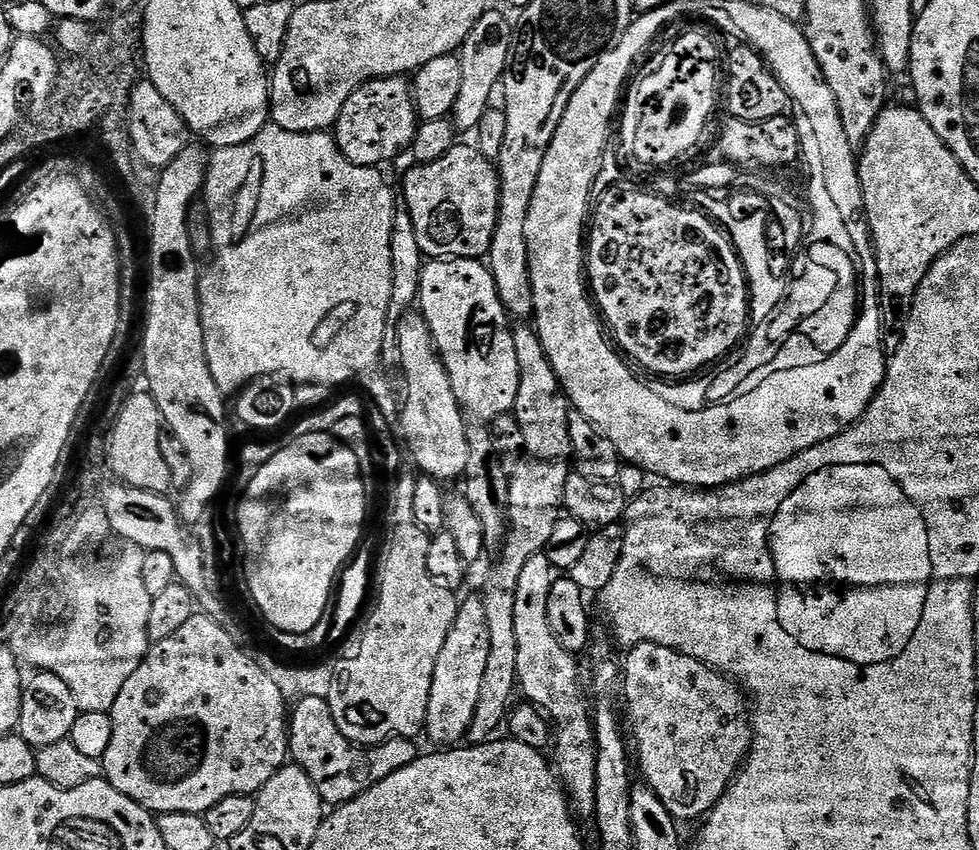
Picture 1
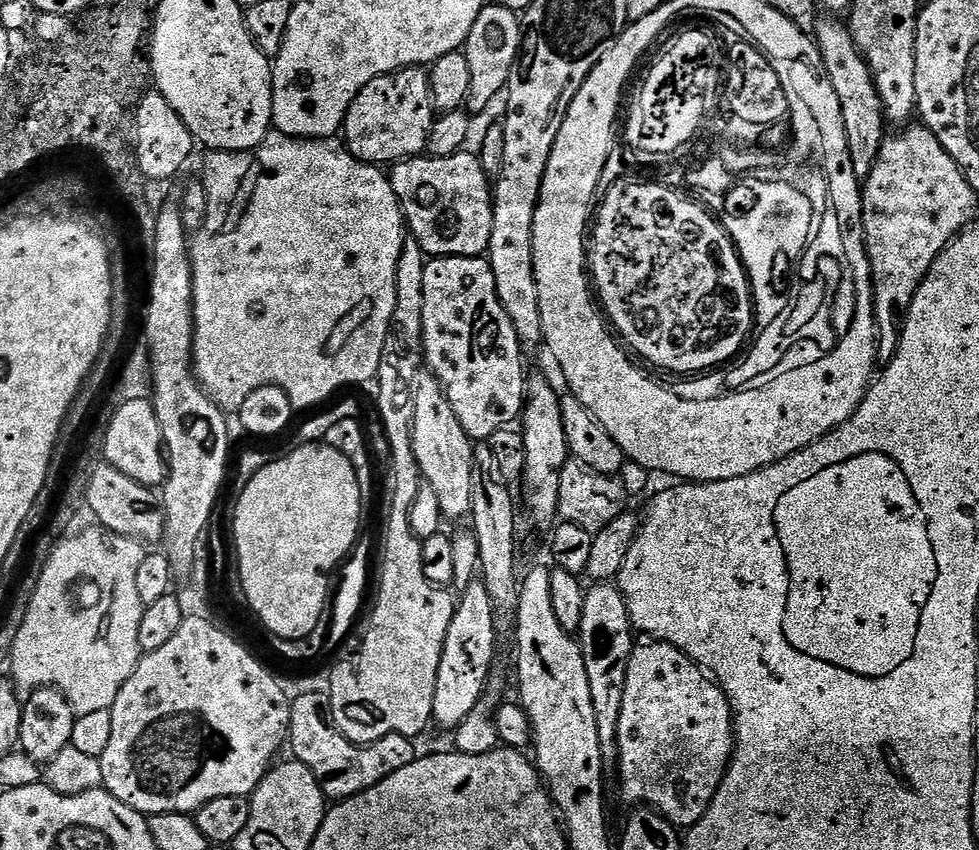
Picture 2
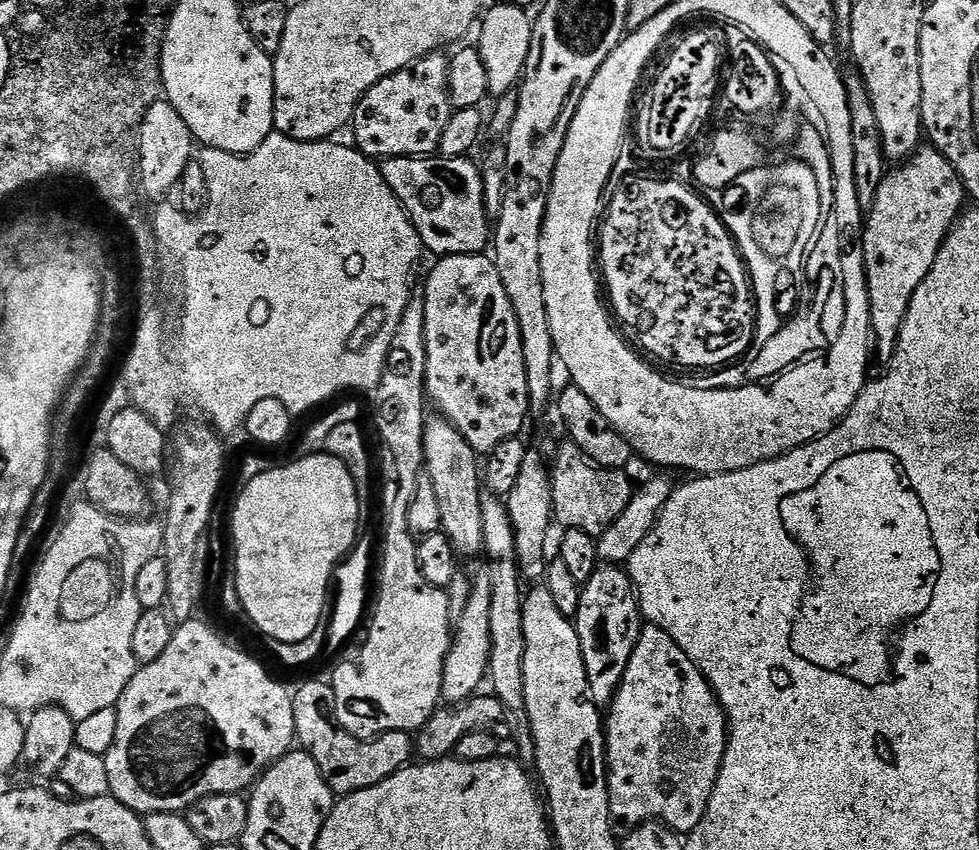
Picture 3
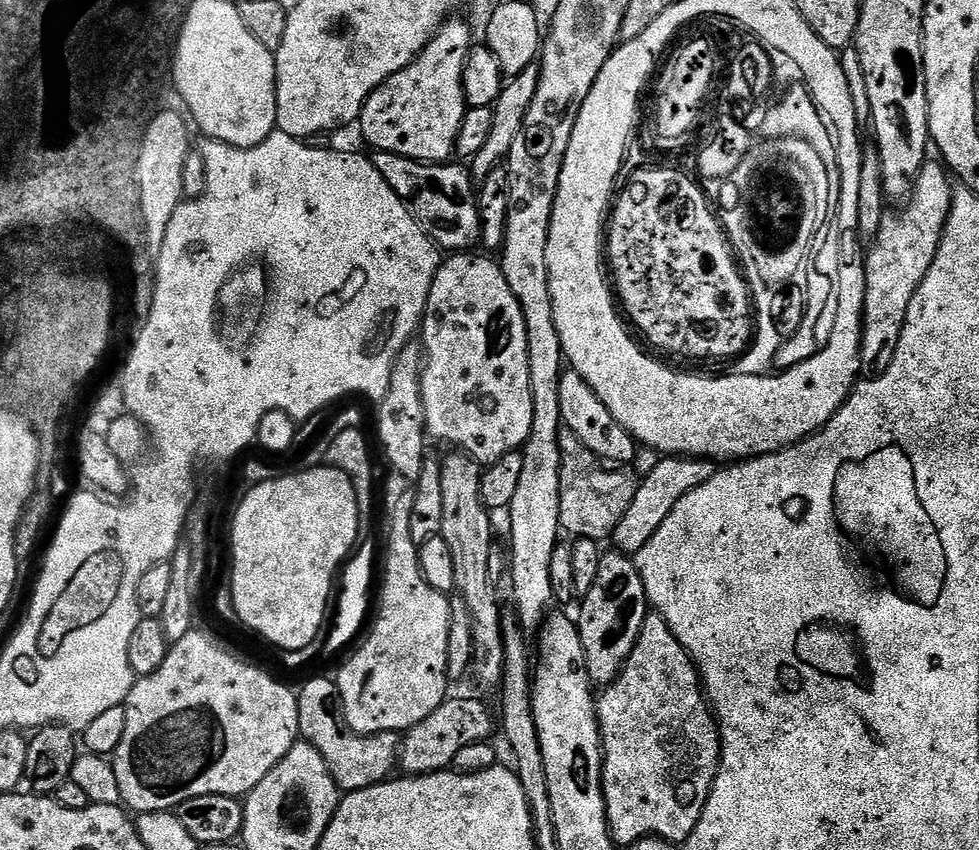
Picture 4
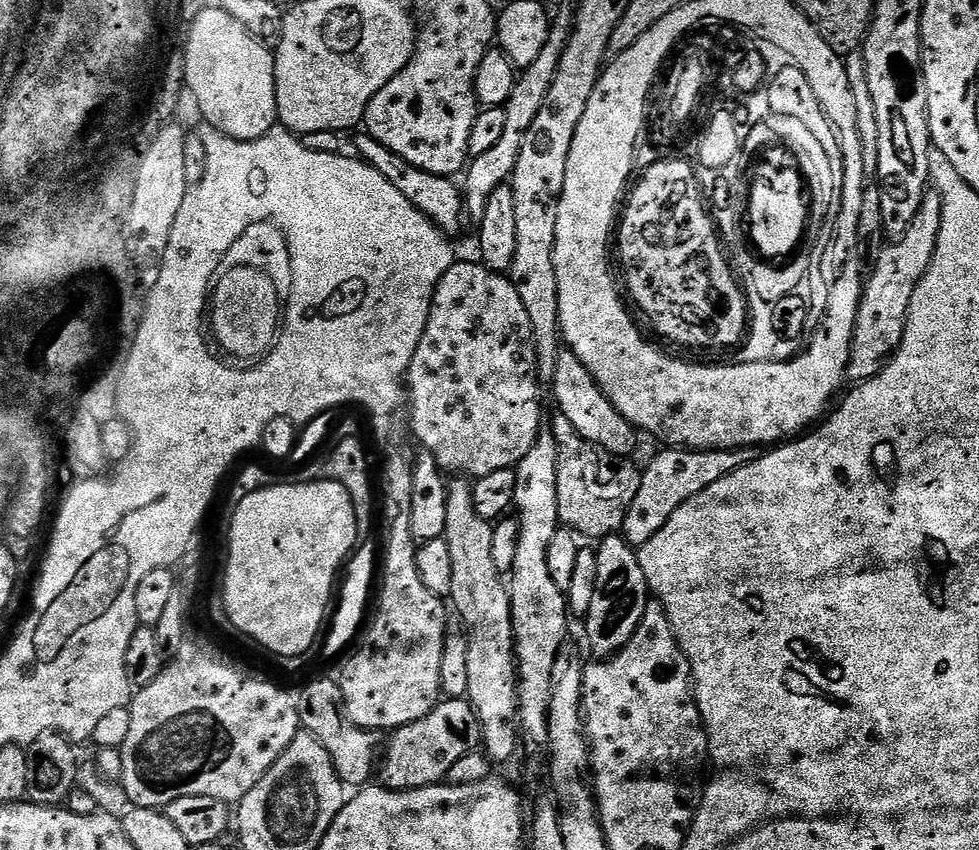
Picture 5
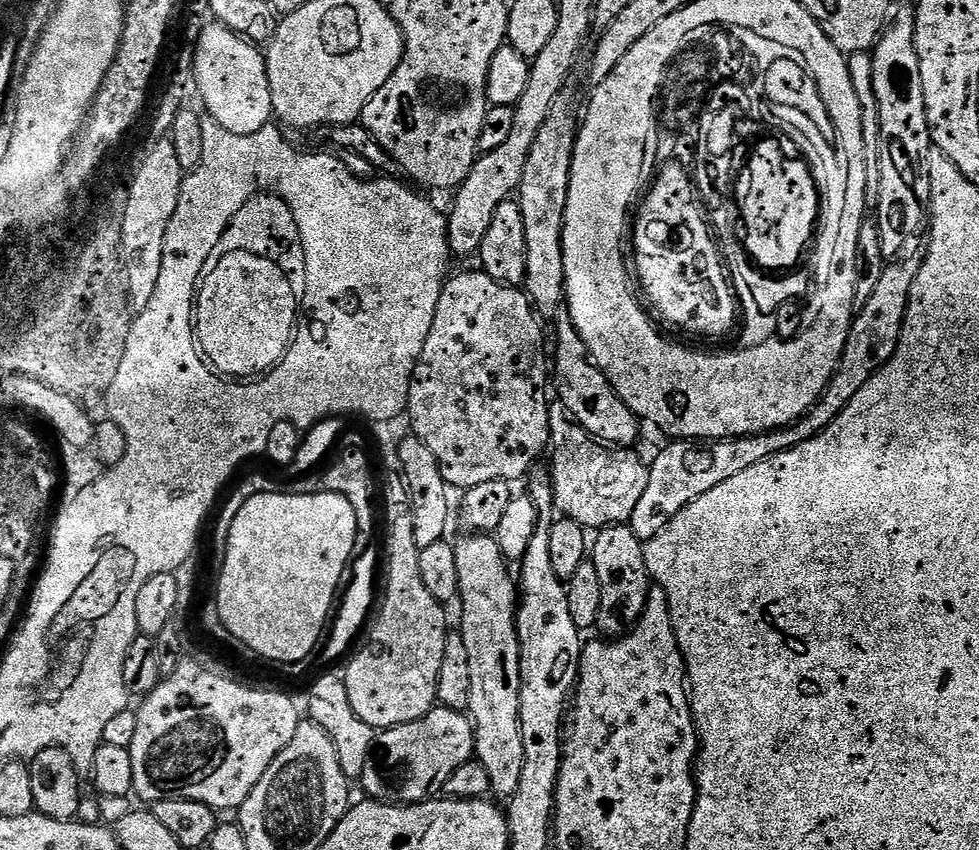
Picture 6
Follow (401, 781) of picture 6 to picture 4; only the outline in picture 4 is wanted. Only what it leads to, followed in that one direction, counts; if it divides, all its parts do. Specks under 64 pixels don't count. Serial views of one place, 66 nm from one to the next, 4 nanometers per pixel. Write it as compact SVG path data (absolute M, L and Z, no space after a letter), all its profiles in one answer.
M445 699L443 704L422 718L414 727L403 733L400 741L398 768L401 773L409 776L425 776L431 772L443 772L451 765L454 754L465 746L478 744L489 739L488 735L494 728L494 716L488 713L488 708L480 700Z

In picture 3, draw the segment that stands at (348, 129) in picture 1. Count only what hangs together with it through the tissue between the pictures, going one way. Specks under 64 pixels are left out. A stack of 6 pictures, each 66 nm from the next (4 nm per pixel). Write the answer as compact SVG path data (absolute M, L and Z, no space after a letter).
M443 51L416 60L409 68L383 76L356 103L350 133L355 147L369 158L431 157L439 153L442 132L454 111L448 93L449 57Z

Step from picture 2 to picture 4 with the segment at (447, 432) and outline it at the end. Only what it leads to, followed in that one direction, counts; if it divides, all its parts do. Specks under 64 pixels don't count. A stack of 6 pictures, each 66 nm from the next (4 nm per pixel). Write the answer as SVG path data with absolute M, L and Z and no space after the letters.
M459 450L449 451L445 460L439 461L442 478L442 530L439 536L450 546L454 558L455 591L466 598L470 608L472 633L474 634L474 674L484 684L499 685L504 676L504 647L502 646L502 607L496 601L494 582L487 570L492 537L492 520L489 509L480 500L481 465Z

